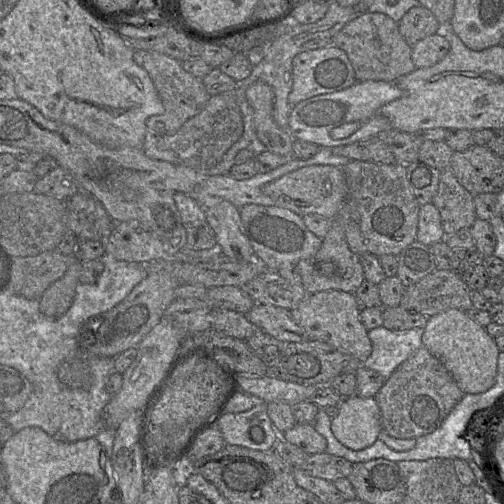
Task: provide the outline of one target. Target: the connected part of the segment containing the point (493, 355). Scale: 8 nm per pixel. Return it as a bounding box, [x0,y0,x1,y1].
[422,309,499,394]

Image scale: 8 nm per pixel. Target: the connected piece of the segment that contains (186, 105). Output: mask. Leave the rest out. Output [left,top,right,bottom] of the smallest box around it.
[133,50,211,135]

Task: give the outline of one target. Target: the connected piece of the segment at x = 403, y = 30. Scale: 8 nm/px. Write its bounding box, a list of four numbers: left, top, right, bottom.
[398,6,442,46]

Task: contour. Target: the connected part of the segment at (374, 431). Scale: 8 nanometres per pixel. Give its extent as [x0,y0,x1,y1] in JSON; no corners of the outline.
[331,397,382,450]

